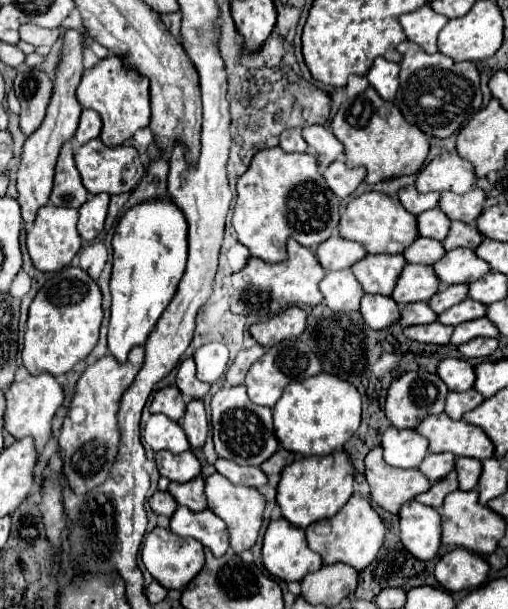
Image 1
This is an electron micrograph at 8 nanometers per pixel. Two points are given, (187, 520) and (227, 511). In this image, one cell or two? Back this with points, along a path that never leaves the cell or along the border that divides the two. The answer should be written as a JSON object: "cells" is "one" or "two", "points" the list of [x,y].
{"cells":"two","points":[[207,508],[210,508],[212,513],[215,513],[226,523],[230,538],[230,551]]}

